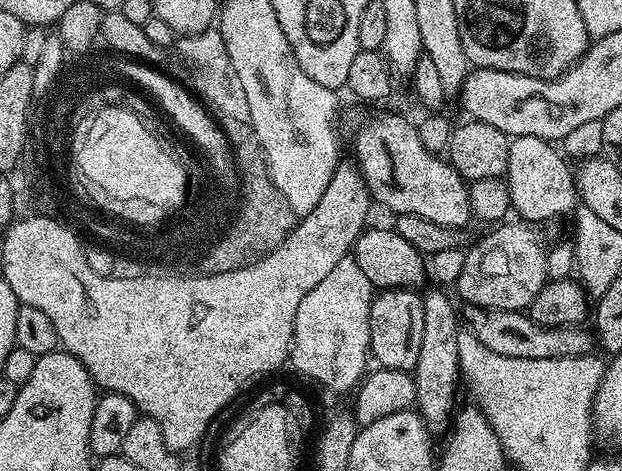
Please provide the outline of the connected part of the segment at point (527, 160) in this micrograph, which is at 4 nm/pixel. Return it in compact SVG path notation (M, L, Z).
M524 136L511 139L505 182L510 188L512 210L523 221L540 223L554 216L571 215L578 205L575 173L553 143L544 138Z

